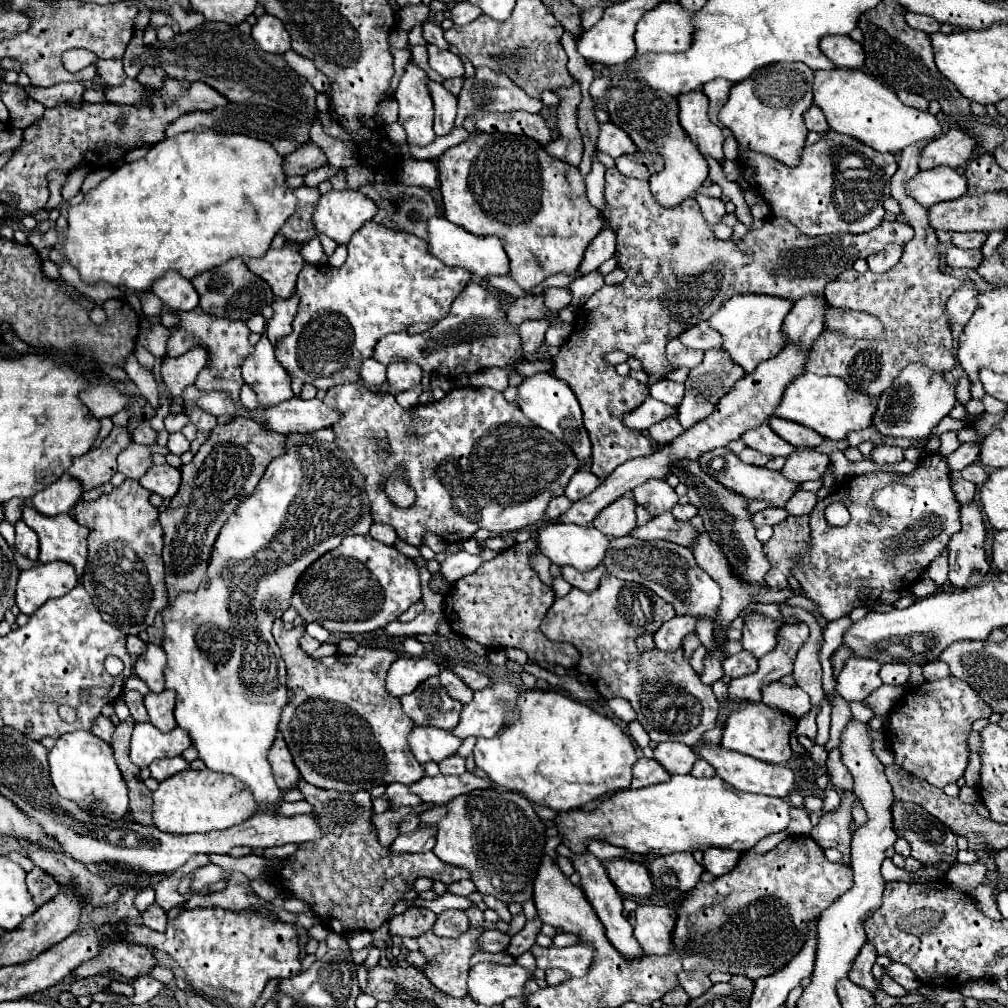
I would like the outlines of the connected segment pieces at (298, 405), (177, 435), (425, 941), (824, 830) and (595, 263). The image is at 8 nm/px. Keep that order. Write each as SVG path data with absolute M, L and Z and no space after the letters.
M291 398L269 410L263 410L259 406L259 410L249 412L249 416L257 422L269 420L269 428L279 434L289 434L289 432L309 434L323 428L331 428L333 424L337 424L337 420L341 420L341 412L329 408L317 398L313 400Z
M173 432L173 434L169 434L167 448L169 448L173 454L181 456L183 452L187 452L187 450L189 450L189 440L187 440L181 432Z
M469 908L467 910L467 916L471 918L471 928L461 934L459 938L439 938L435 936L431 930L421 934L417 938L419 946L421 946L421 954L425 954L427 958L435 960L435 964L431 966L425 966L425 976L439 988L443 990L445 994L449 996L457 996L457 998L463 998L467 996L467 972L469 972L469 960L471 956L477 952L477 938L481 936L481 928L477 928L481 922L483 922L483 912L477 910L477 908Z
M841 792L841 804L837 810L823 814L819 818L819 824L813 826L811 838L817 842L824 850L835 848L843 854L843 864L851 866L850 846L851 846L851 806L853 806L853 794L851 792Z
M603 228L601 234L587 246L585 256L577 268L579 274L589 274L597 270L605 260L609 260L615 254L615 234L611 228Z

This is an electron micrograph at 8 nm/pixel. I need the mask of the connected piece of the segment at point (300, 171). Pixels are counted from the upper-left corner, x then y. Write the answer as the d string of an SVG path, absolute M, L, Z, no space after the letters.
M309 142L285 158L285 172L289 176L305 176L307 172L317 170L325 164L327 158L323 156L323 150L317 144Z

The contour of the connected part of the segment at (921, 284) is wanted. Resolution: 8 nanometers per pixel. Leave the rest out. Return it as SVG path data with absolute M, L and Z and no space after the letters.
M931 140L913 144L899 154L899 168L891 180L891 196L901 204L903 218L915 228L915 236L909 240L909 244L905 244L901 260L883 274L875 274L871 270L859 274L849 268L825 286L825 298L833 308L873 314L881 320L885 336L877 342L849 340L849 336L841 336L841 332L829 332L829 328L825 328L813 342L807 362L807 372L839 376L851 388L867 392L871 398L881 396L893 384L899 372L911 362L923 362L935 372L949 372L955 366L951 324L949 316L945 316L945 304L949 296L963 284L963 280L939 272L937 236L929 228L927 208L921 208L921 204L905 194L907 180L919 172L921 148L925 148L927 142Z

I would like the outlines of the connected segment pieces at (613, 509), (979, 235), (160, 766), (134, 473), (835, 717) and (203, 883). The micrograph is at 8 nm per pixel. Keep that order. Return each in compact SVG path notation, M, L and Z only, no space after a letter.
M623 496L617 502L609 504L601 514L597 514L593 526L609 538L631 534L635 528L635 506L635 500Z
M955 232L951 234L951 242L957 248L969 250L969 248L981 248L985 242L985 232Z
M181 756L177 758L163 758L163 760L157 760L149 766L151 770L151 776L157 780L157 782L163 782L165 778L181 772L181 770L187 770L189 768L189 762L183 760Z
M133 442L129 448L125 448L119 454L117 462L119 462L119 472L121 474L125 474L131 480L139 480L153 466L151 448Z
M833 692L833 704L830 723L830 738L823 746L827 752L840 745L840 735L847 722L852 718L849 703L843 700L837 692Z
M207 864L207 866L203 866L203 868L199 868L195 872L195 878L193 878L191 888L193 888L195 894L201 894L201 888L207 888L209 884L215 884L217 880L225 880L227 878L225 874L227 872L223 868L215 866L215 864Z

